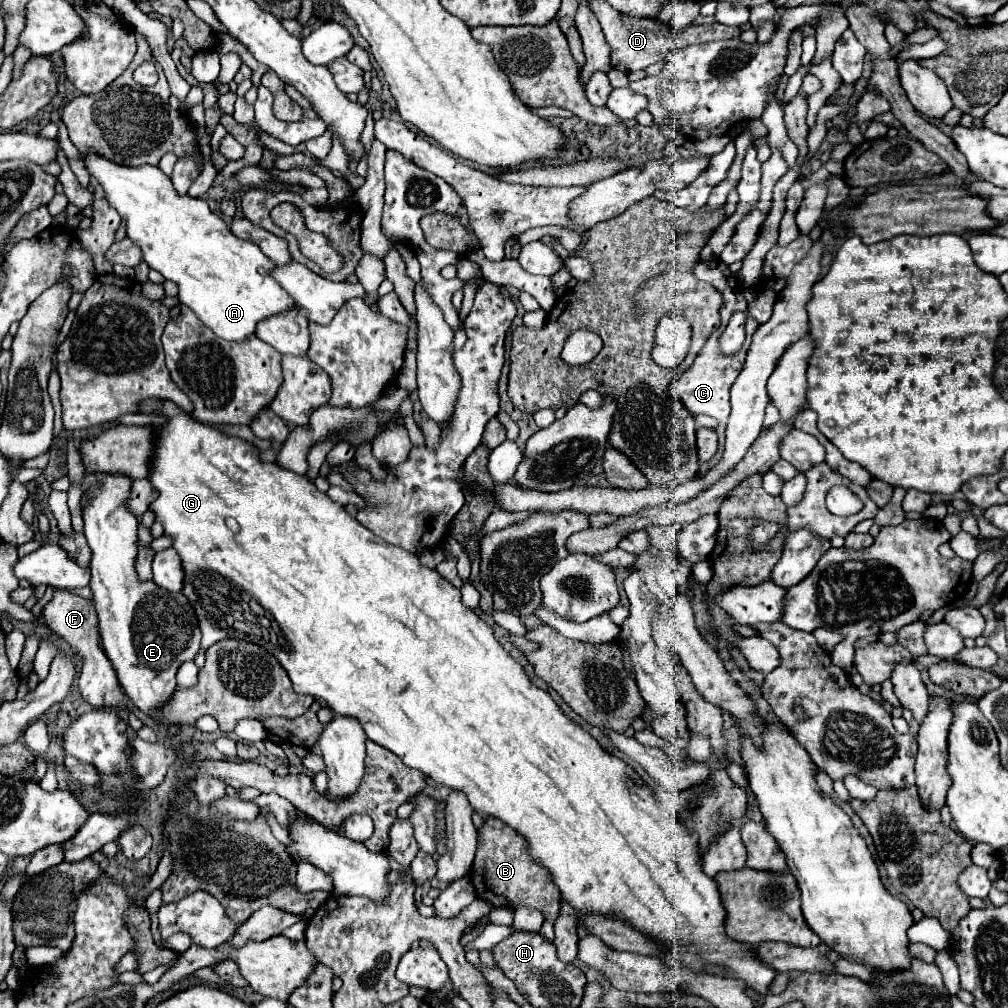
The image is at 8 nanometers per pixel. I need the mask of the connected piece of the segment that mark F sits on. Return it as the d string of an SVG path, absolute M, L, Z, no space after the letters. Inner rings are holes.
M55 590L53 598L45 604L41 610L43 618L47 620L47 626L67 640L71 648L75 650L75 656L81 660L81 674L77 686L81 688L83 698L93 706L93 708L105 708L105 706L123 706L123 690L119 688L119 680L115 676L115 670L105 656L105 652L99 648L99 618L93 600L85 600L77 596L71 590Z

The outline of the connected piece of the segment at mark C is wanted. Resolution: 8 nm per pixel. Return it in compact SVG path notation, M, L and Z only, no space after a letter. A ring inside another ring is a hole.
M747 320L745 324L745 346L735 352L735 356L725 356L719 348L719 332L713 332L711 338L705 342L703 350L697 354L693 366L689 370L685 370L673 384L671 384L671 394L693 414L707 414L713 416L721 426L727 424L727 416L729 416L729 390L733 386L733 382L737 380L741 368L743 368L743 360L747 354L747 348L751 344L751 336L757 330L757 324L753 320Z

